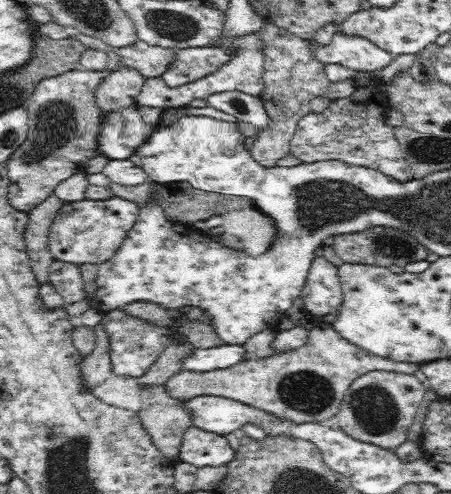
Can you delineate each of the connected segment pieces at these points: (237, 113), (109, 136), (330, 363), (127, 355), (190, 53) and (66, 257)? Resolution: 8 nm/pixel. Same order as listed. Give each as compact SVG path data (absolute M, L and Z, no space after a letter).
M220 91L206 97L208 106L231 114L237 120L248 122L258 130L268 126L269 116L261 98L256 95L246 94L244 91Z
M137 105L110 111L100 124L96 154L114 161L129 159L154 130L155 125L143 120Z
M329 325L314 326L308 330L309 338L304 346L291 350L290 353L270 353L266 358L242 361L230 369L216 369L208 372L196 372L182 369L180 372L168 378L163 385L164 390L172 398L187 401L199 396L221 396L229 398L253 407L264 412L277 415L280 418L288 419L295 423L317 422L328 420L335 416L339 410L345 392L348 387L360 375L372 372L373 370L414 374L419 369L419 363L396 362L389 358L377 357L367 350L357 348L347 341L342 340Z
M115 309L102 315L101 323L109 336L112 372L117 375L136 378L146 374L160 353L174 340L170 337L171 328L156 326L126 311Z
M190 47L175 49L174 60L161 74L165 83L174 88L197 81L206 76L214 76L224 69L231 59L231 49L213 47Z
M117 197L109 200L85 199L64 203L49 226L48 249L54 261L73 265L97 264L114 256L139 218L140 208L130 200Z

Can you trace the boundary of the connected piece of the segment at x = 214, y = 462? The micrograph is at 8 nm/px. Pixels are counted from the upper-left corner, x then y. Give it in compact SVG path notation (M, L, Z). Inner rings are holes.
M188 427L182 436L177 461L202 466L224 466L235 460L236 454L224 436L198 427Z

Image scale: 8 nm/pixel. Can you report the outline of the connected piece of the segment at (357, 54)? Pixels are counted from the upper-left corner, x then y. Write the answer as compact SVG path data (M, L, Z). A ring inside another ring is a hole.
M342 32L336 33L325 46L317 46L314 40L306 44L318 62L342 65L352 70L371 70L374 73L386 68L394 58L392 53L382 50L367 38Z

